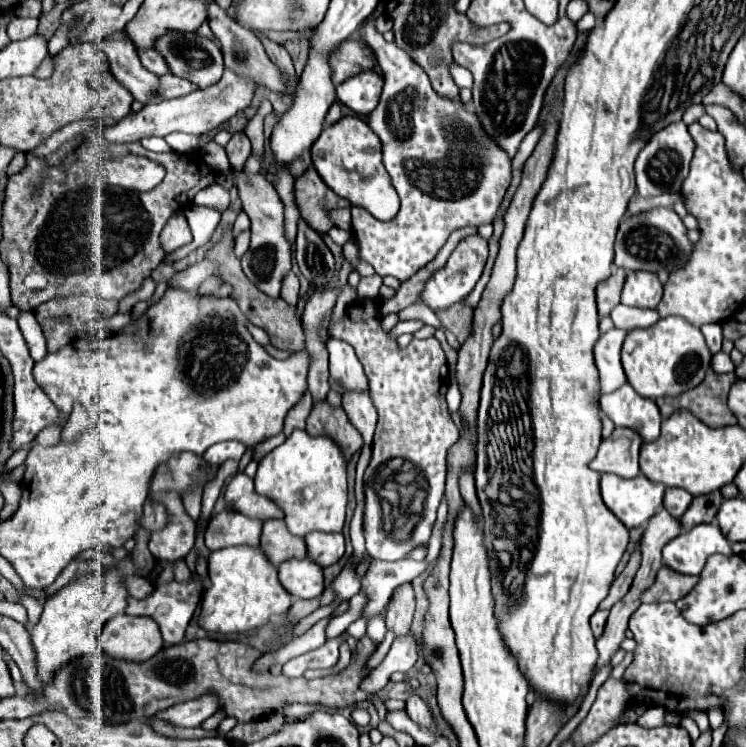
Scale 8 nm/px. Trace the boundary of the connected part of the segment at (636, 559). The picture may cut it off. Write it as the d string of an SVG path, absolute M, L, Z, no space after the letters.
M636 545L636 549L634 549L632 555L630 555L628 565L624 567L624 571L622 571L622 573L616 577L616 581L612 583L608 597L600 603L602 609L612 609L612 605L618 603L618 601L628 593L628 589L630 589L630 585L632 585L632 579L634 579L636 571L638 571L638 567L640 567L640 547Z

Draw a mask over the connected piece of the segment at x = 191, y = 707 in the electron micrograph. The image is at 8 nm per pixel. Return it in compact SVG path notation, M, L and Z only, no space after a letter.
M206 695L194 701L172 705L162 713L158 713L156 719L162 719L174 727L200 727L202 721L206 721L218 709L220 709L220 703L216 703L216 697Z

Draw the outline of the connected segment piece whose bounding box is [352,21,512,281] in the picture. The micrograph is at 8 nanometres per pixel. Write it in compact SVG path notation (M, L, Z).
M374 21L364 27L362 35L374 49L384 75L384 91L378 107L368 117L368 125L382 141L384 167L400 195L400 211L390 221L378 221L368 211L352 207L352 227L362 259L368 261L380 277L392 275L400 281L406 281L436 257L452 231L458 227L480 227L494 221L494 215L512 181L512 159L484 133L476 113L468 111L460 99L440 97L432 89L424 69L414 63L412 57L402 53L404 49L400 49L396 43L386 43L384 37L374 29Z

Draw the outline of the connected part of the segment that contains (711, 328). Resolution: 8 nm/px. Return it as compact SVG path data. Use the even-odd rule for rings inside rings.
M708 323L708 325L702 325L700 327L704 339L706 339L706 345L712 353L718 353L720 347L722 347L722 327L718 323Z

